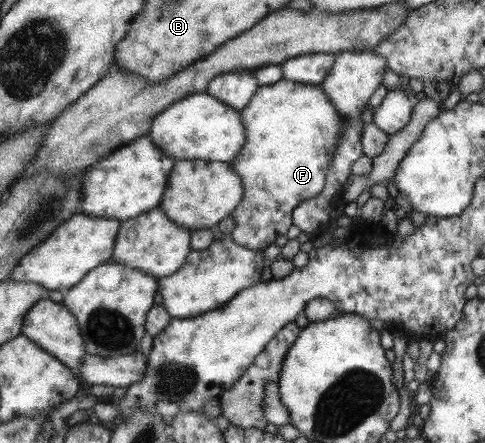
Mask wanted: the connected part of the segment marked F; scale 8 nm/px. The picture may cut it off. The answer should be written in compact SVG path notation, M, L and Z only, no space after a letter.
M282 78L274 84L258 86L251 102L240 111L239 118L247 140L238 156L229 161L232 170L243 182L243 200L230 214L234 220L234 228L229 235L236 244L262 252L278 236L286 234L291 225L291 212L295 207L323 190L326 186L328 163L332 160L332 151L341 130L339 117L336 108L318 84L296 84Z

